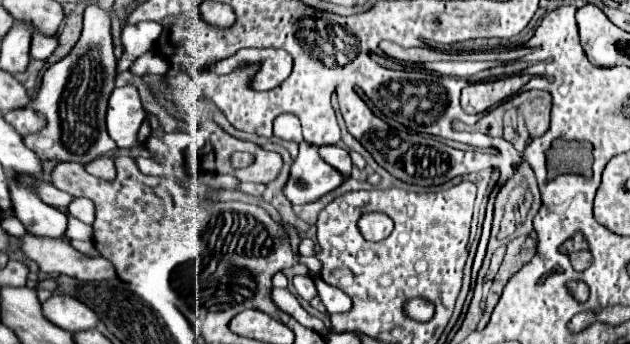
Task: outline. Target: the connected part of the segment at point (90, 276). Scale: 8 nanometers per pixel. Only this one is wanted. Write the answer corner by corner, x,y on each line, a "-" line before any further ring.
26,232
20,238
20,250
46,274
66,274
82,282
106,280
108,276
116,276
106,258
86,258
76,252
68,240
34,236

